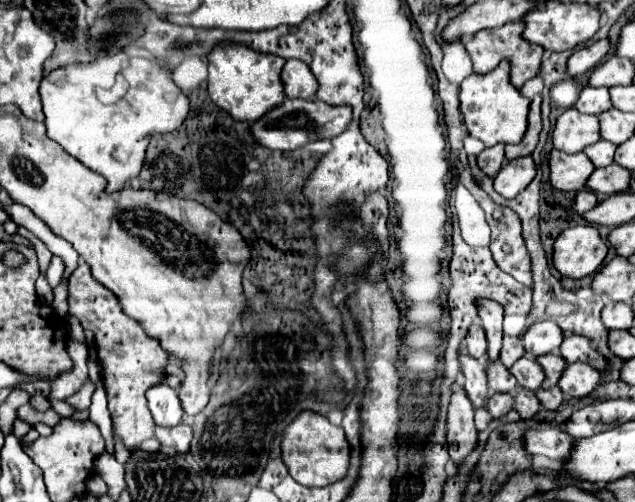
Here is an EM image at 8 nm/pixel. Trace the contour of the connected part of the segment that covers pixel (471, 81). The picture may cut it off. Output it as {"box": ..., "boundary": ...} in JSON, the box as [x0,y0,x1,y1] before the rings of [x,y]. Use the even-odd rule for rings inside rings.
{"box":[460,60,530,146],"boundary":[[[502,60],[494,70],[486,74],[470,74],[460,84],[460,110],[464,112],[464,120],[468,126],[470,136],[484,142],[484,146],[494,146],[498,142],[502,144],[518,144],[524,138],[526,126],[528,126],[528,108],[530,100],[526,96],[510,96],[510,94],[522,94],[516,86],[510,82],[510,62]],[[478,94],[500,94],[492,98],[478,100]]]}

